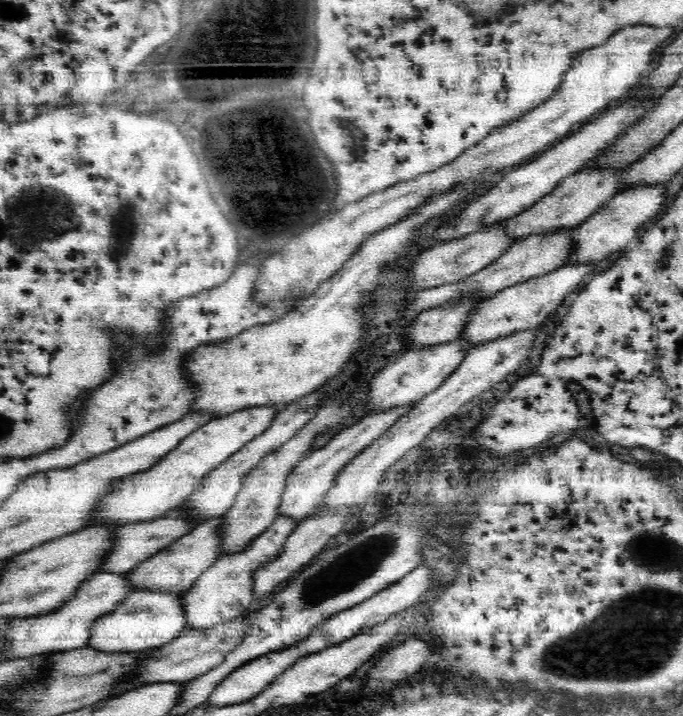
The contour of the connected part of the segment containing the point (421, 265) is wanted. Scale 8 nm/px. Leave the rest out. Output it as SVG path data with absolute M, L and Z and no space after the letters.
M499 220L483 230L472 235L450 242L438 242L434 246L425 249L412 264L410 268L409 288L411 290L422 290L430 287L437 287L443 284L459 281L466 276L472 276L490 266L496 257L499 257L516 240L508 235L504 229L505 220Z

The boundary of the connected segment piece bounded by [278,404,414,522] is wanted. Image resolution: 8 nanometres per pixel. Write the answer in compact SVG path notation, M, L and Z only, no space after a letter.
M410 404L410 406L398 406L398 408L388 408L388 410L378 410L378 412L367 414L366 417L360 419L352 426L338 430L324 446L306 453L305 457L302 457L293 466L289 477L286 479L286 489L284 489L278 509L279 516L289 516L296 520L296 522L299 522L312 514L323 501L325 494L334 486L333 482L338 473L361 450L372 445L377 438L381 437L381 434L388 431L394 422L408 413L413 406L414 404Z

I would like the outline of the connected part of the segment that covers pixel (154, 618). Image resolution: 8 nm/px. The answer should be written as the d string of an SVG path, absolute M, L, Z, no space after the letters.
M140 590L130 593L112 611L102 615L91 628L87 646L108 654L132 654L151 650L172 642L186 628L181 598L184 593L166 594Z

